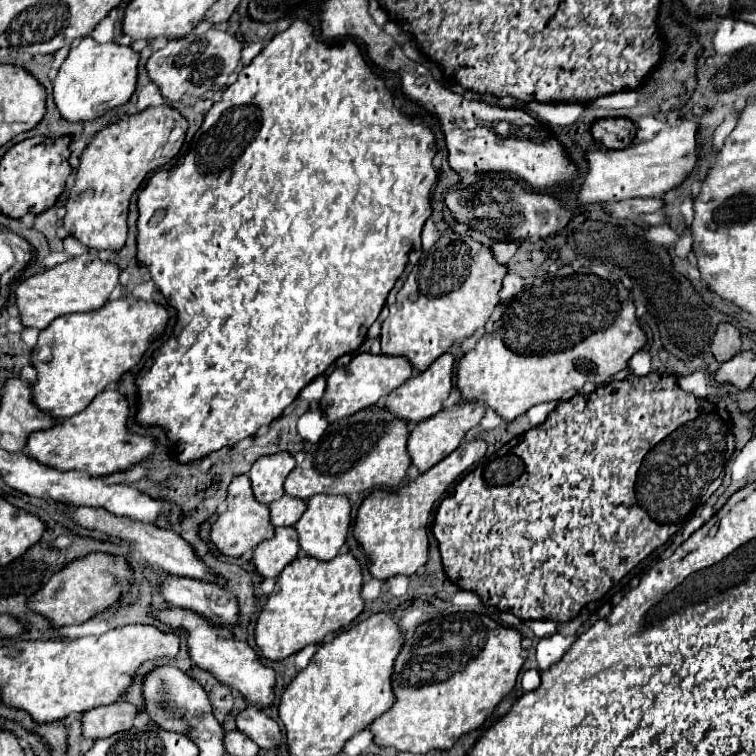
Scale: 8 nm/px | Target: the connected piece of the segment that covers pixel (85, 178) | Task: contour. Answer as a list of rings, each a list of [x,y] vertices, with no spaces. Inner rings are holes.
[[[170,105],[148,107],[128,115],[100,133],[80,155],[80,167],[74,177],[74,187],[66,201],[64,227],[90,249],[122,249],[128,233],[128,205],[132,193],[144,177],[178,155],[188,131],[188,121]]]

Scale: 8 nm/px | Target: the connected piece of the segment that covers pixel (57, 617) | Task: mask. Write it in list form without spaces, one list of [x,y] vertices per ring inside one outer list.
[[[92,551],[68,563],[64,569],[52,575],[52,579],[30,597],[30,609],[44,615],[54,623],[54,627],[80,625],[94,615],[106,613],[114,603],[118,603],[134,583],[134,569],[122,555],[110,555],[102,551]]]

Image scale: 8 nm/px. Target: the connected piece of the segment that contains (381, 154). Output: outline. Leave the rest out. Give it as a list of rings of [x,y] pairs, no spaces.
[[[294,19],[286,31],[272,37],[260,55],[222,93],[222,99],[212,105],[190,151],[168,169],[160,169],[150,177],[138,195],[138,261],[148,265],[162,295],[178,309],[178,319],[170,339],[158,349],[152,361],[146,361],[136,379],[142,395],[138,421],[142,425],[162,425],[176,443],[176,457],[182,463],[196,461],[224,445],[236,445],[240,439],[254,435],[262,425],[270,425],[296,399],[302,387],[322,375],[338,357],[362,345],[368,327],[376,321],[390,289],[402,275],[410,253],[420,249],[420,231],[432,213],[430,191],[438,179],[432,165],[436,155],[434,141],[436,137],[430,127],[412,123],[394,105],[386,79],[364,63],[356,41],[318,41],[308,21]]]

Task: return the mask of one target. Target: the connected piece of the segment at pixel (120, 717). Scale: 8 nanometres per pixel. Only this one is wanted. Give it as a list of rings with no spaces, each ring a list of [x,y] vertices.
[[[118,701],[106,707],[96,707],[84,713],[82,717],[82,733],[84,739],[104,739],[118,731],[126,731],[134,725],[134,717],[138,715],[138,707],[126,701]]]

